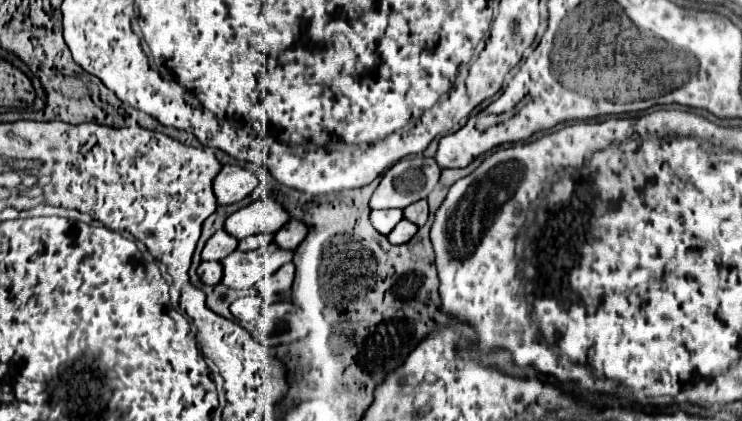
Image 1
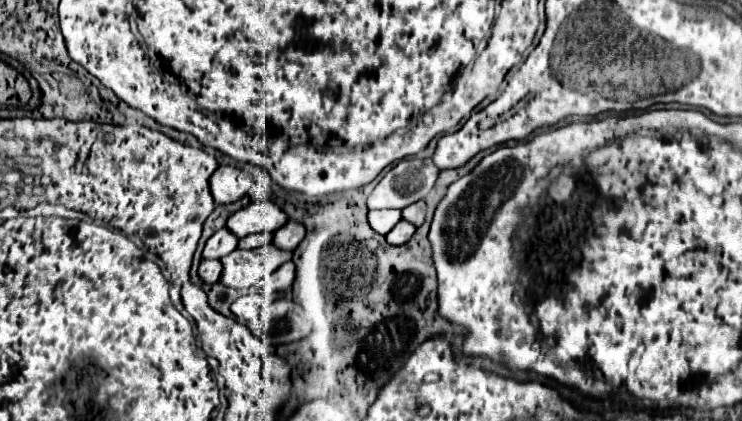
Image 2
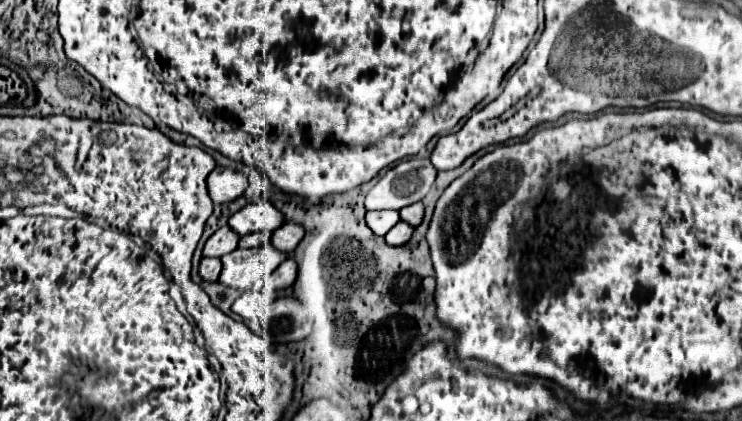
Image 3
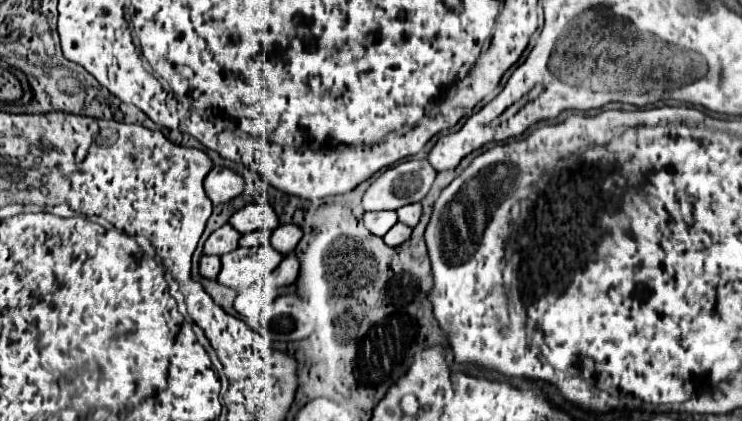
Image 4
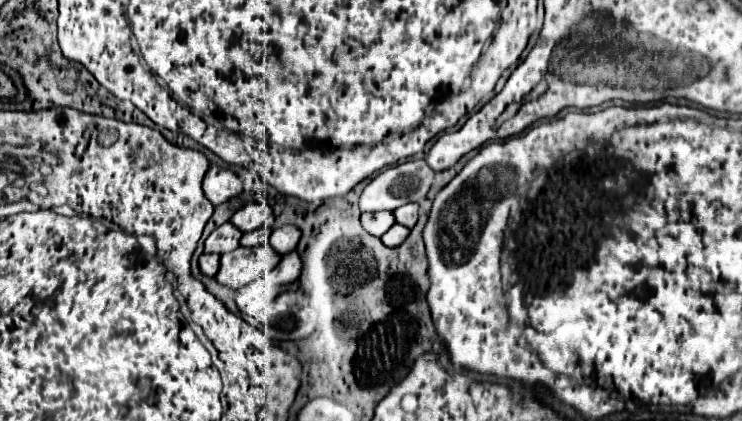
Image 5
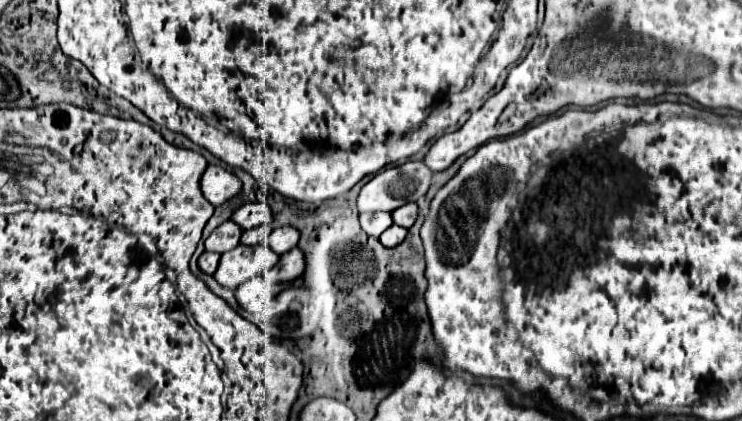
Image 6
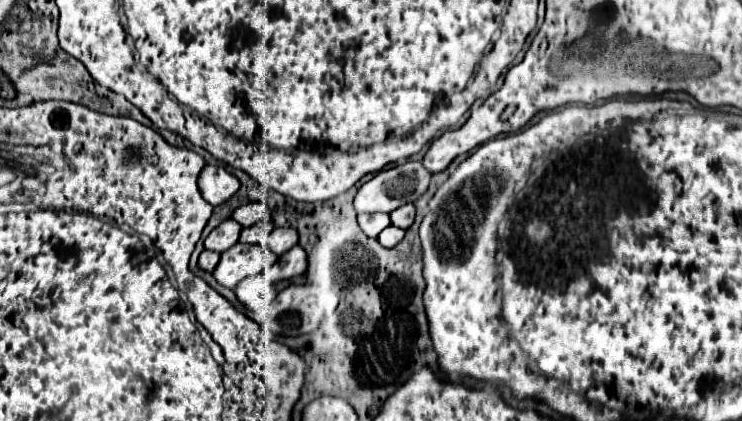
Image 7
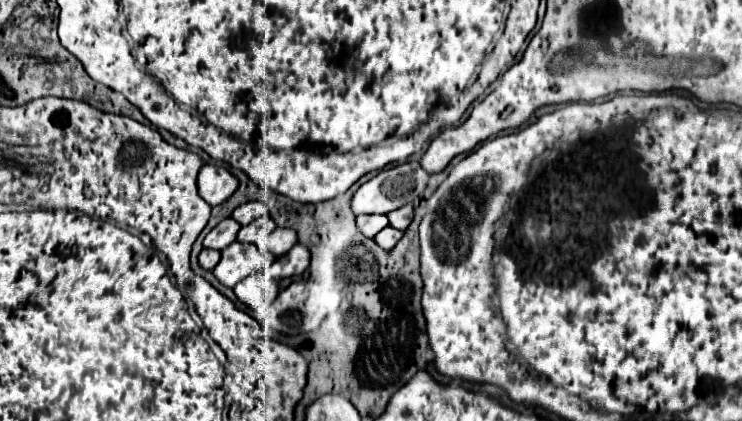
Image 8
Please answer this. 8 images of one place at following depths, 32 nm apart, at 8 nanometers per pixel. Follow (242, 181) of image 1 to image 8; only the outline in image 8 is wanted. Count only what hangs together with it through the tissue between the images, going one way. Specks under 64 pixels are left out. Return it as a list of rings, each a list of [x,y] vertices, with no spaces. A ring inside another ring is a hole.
[[[204,164],[198,174],[198,190],[200,196],[210,204],[218,206],[226,202],[238,188],[238,180],[222,166]]]

